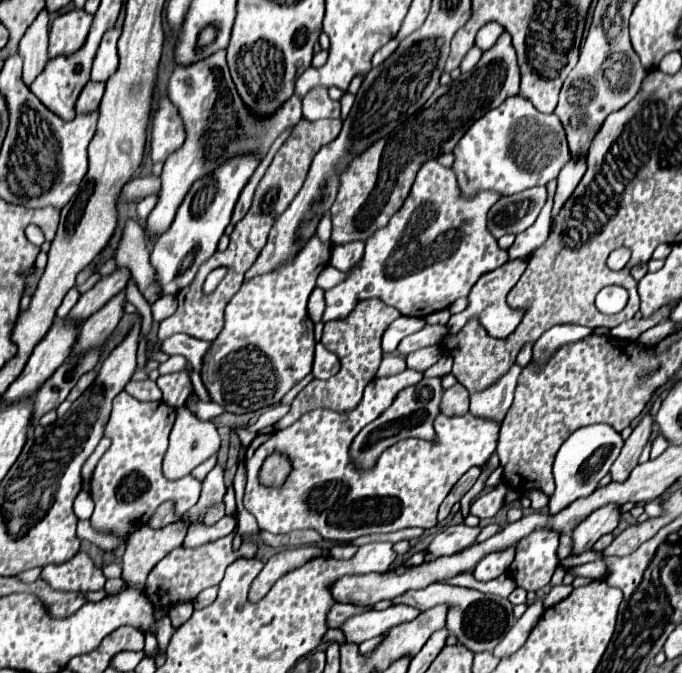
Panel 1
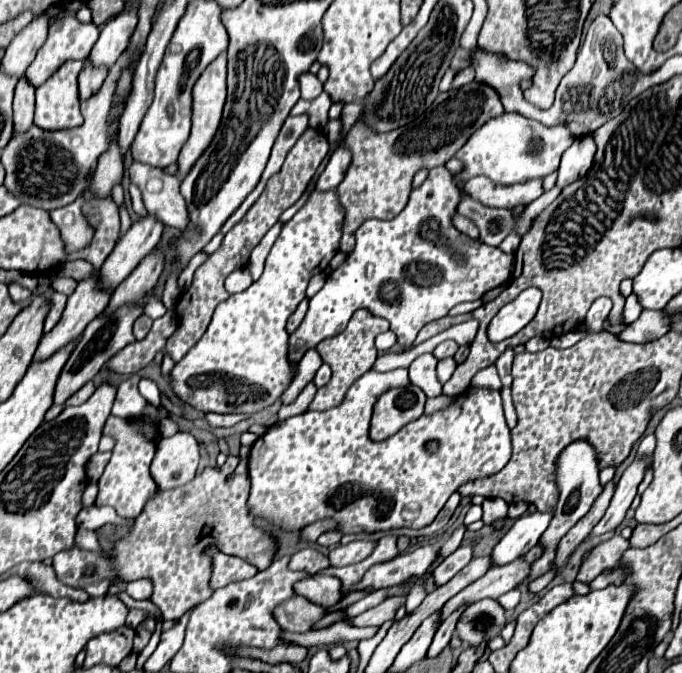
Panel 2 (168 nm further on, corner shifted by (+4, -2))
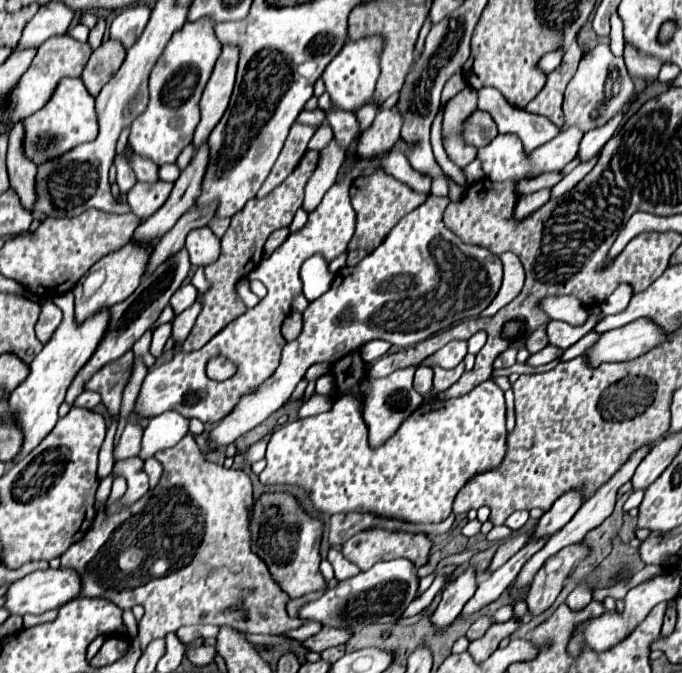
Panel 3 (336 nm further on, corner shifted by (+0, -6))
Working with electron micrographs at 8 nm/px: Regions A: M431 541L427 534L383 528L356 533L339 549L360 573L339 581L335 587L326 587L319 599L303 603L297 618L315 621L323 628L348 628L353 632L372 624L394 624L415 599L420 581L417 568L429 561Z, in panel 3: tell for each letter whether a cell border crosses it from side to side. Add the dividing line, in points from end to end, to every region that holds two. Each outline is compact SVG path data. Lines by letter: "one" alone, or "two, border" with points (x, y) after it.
A: two, border (416, 568), (406, 558), (400, 557), (376, 562), (366, 570), (360, 571)

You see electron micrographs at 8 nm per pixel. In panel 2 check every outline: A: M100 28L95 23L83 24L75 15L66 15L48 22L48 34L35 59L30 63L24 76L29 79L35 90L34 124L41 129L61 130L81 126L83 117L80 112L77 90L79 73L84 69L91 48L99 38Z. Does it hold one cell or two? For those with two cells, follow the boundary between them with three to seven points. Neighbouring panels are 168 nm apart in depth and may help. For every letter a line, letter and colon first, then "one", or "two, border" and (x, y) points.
A: two, border (85, 61), (69, 59), (63, 62), (36, 88)

